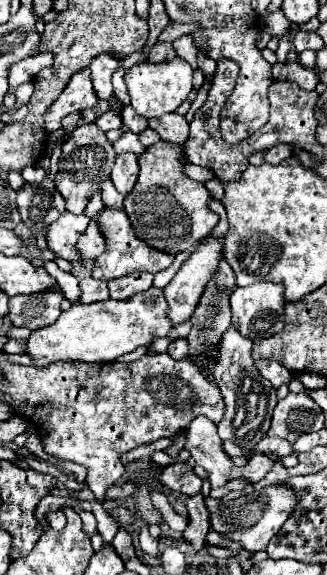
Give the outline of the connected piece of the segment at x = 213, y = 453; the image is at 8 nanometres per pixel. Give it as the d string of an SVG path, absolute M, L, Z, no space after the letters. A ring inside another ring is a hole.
M198 415L188 425L188 443L184 449L190 451L192 459L200 467L210 471L212 487L222 487L228 483L228 479L224 479L224 471L230 471L234 463L224 453L222 441L216 433L216 425L210 419L204 419L202 415ZM200 425L202 425L202 431L200 431Z

